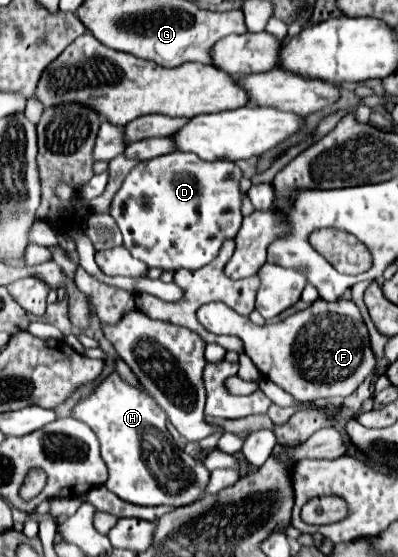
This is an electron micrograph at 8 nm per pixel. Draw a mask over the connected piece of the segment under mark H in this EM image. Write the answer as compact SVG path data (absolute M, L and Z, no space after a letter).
M112 372L88 398L74 408L74 418L92 428L100 440L102 460L110 470L106 488L138 506L188 506L204 496L210 482L206 466L184 454L166 430L166 416L146 392Z

